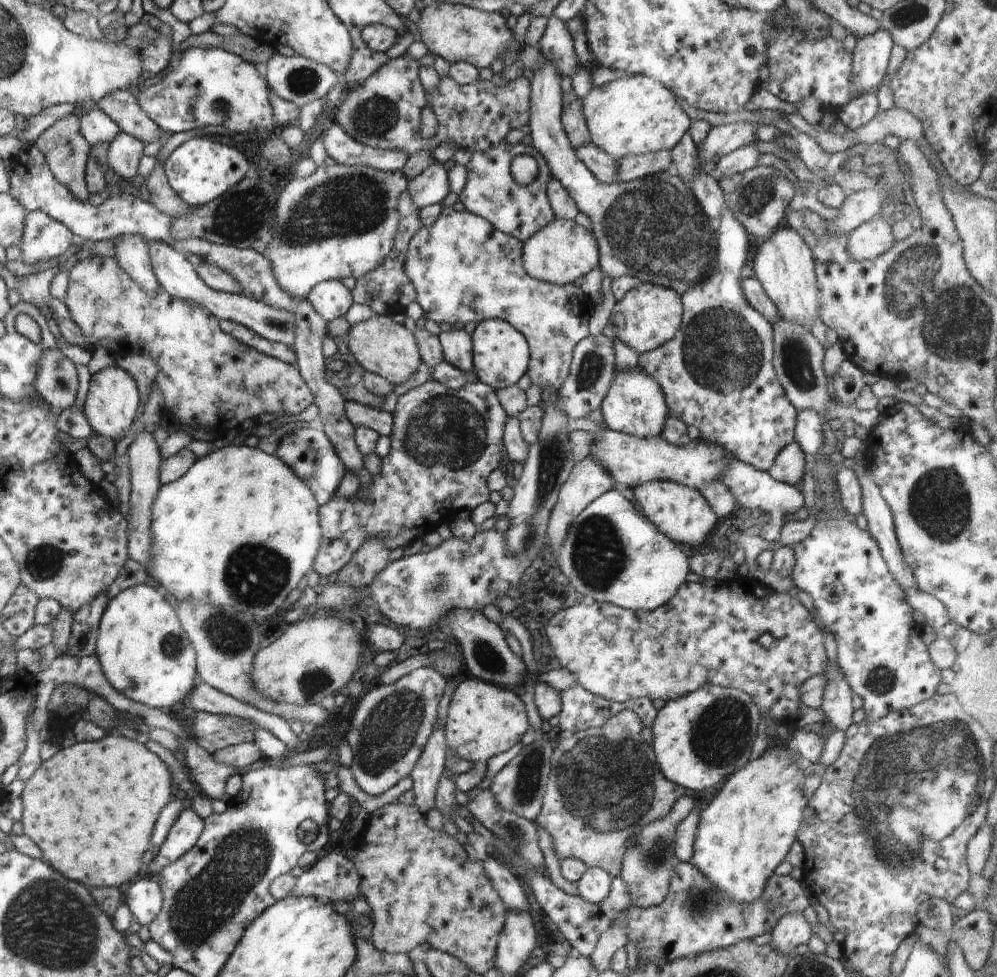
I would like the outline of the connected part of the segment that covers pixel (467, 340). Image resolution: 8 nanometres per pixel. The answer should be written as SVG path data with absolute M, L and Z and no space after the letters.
M458 325L438 336L443 348L444 360L465 373L474 372L471 335Z

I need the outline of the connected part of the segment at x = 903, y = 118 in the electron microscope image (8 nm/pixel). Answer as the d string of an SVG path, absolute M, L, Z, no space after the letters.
M898 106L880 112L870 122L864 124L864 126L855 128L854 130L847 129L843 134L827 132L819 123L814 126L814 129L816 130L815 134L810 136L814 136L818 145L827 153L842 152L854 145L866 146L875 142L880 143L886 135L897 136L900 140L910 139L916 143L920 143L925 138L922 123L914 115L911 115L910 112Z

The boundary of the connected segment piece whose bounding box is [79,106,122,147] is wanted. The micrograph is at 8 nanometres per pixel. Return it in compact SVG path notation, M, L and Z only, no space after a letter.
M98 106L84 114L79 121L82 123L82 133L93 147L109 144L118 133L122 132L118 124L106 116Z

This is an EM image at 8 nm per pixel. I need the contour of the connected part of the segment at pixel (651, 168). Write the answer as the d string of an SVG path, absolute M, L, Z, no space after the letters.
M658 151L643 155L628 155L617 160L620 183L635 181L668 170L673 160L670 151Z

